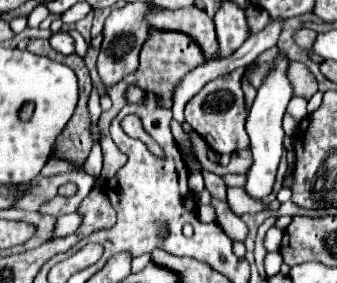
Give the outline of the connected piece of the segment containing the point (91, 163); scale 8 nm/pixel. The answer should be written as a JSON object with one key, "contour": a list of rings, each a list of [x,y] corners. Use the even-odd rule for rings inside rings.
{"contour":[[[93,142],[89,158],[83,162],[83,166],[81,166],[81,168],[83,168],[85,172],[89,172],[89,174],[93,174],[93,176],[95,176],[95,187],[99,186],[99,182],[101,182],[100,174],[102,165],[103,156],[101,146]]]}

